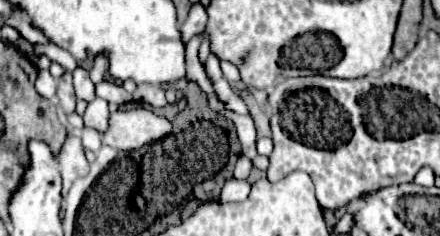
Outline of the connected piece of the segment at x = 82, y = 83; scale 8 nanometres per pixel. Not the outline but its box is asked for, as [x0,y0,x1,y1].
[72,67,96,103]

